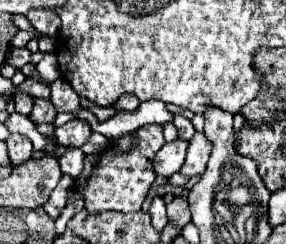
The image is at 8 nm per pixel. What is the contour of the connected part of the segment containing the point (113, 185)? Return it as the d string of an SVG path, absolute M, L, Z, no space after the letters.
M144 125L136 131L138 145L126 153L126 155L116 155L114 151L102 151L98 155L86 155L84 159L84 171L82 175L74 181L74 187L78 193L84 195L86 201L86 211L98 213L98 211L122 211L122 213L134 213L140 211L150 185L156 179L156 173L152 169L154 155L158 149L162 149L164 135L162 135L162 125Z

